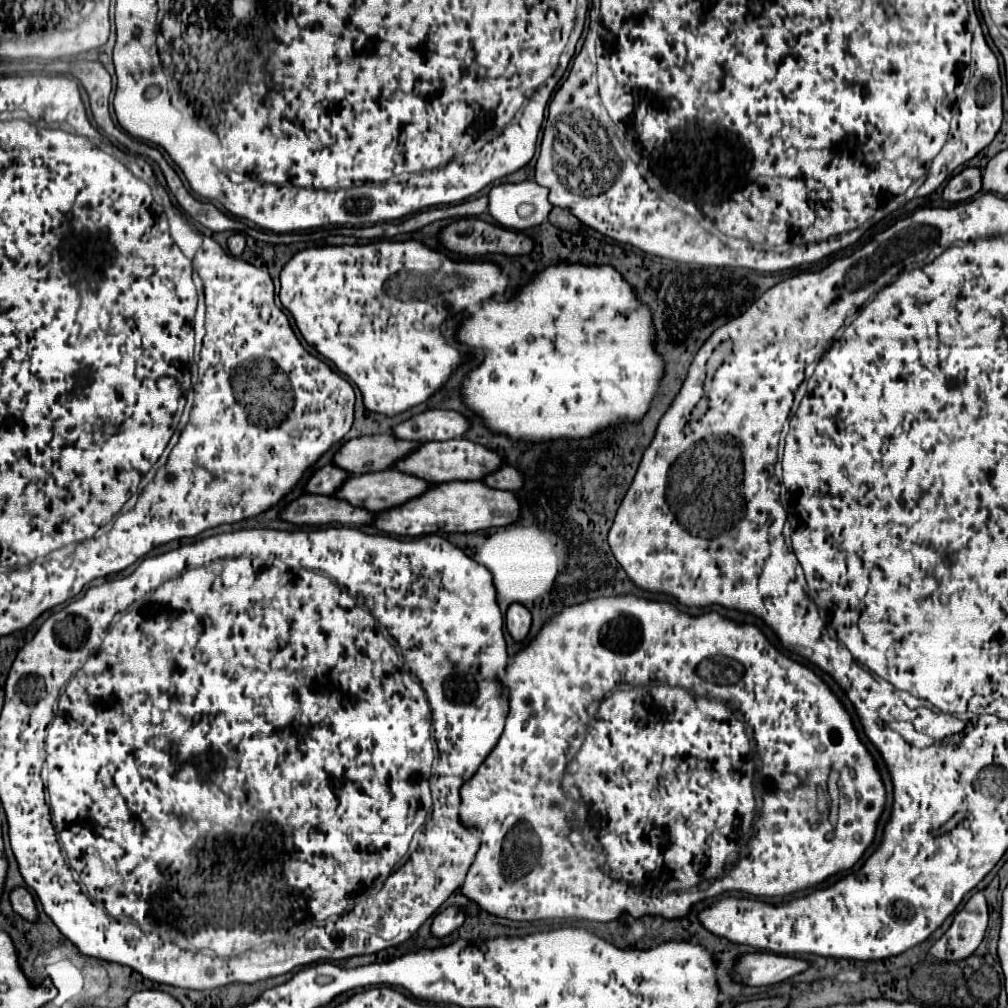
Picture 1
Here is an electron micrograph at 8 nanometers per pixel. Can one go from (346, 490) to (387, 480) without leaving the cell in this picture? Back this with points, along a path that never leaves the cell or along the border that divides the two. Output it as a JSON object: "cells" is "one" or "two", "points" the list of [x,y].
{"cells":"one","points":[[366,483]]}

